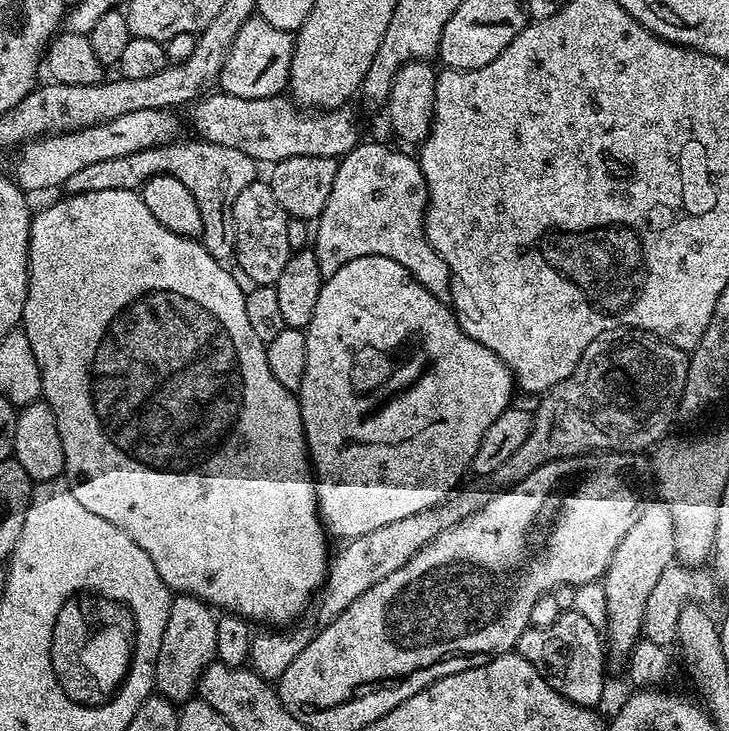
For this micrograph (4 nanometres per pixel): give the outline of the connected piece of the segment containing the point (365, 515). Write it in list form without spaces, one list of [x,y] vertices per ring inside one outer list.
[[[354,258],[354,262],[346,262],[346,266],[327,277],[320,285],[318,302],[314,305],[314,318],[310,318],[304,337],[306,374],[298,393],[304,423],[304,442],[308,445],[310,464],[314,469],[320,519],[333,537],[344,536],[345,541],[358,538],[362,534],[370,534],[370,530],[378,530],[378,526],[386,526],[386,522],[398,522],[398,518],[418,514],[447,501],[457,491],[456,483],[464,475],[469,475],[478,442],[482,442],[482,434],[490,430],[490,422],[494,422],[494,418],[498,418],[498,414],[502,414],[513,403],[512,371],[490,350],[486,350],[486,346],[474,342],[474,338],[470,338],[460,329],[455,311],[445,301],[434,298],[430,290],[426,290],[404,267],[390,258]]]

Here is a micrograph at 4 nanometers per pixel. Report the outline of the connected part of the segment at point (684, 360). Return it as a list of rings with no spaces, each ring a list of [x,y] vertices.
[[[615,328],[609,332],[603,332],[602,335],[594,338],[590,342],[590,346],[586,346],[586,350],[582,354],[578,366],[569,376],[541,395],[541,405],[538,406],[532,417],[531,434],[526,438],[526,442],[522,442],[522,446],[518,446],[518,450],[509,460],[502,462],[502,466],[494,474],[494,480],[497,480],[500,486],[511,486],[519,484],[521,480],[525,480],[531,472],[538,470],[543,464],[549,464],[562,458],[582,456],[589,452],[622,452],[633,454],[632,452],[640,452],[643,448],[647,448],[648,450],[660,444],[669,435],[670,430],[668,430],[668,427],[671,426],[672,419],[678,416],[680,412],[680,399],[684,396],[684,387],[686,386],[686,378],[688,377],[688,362],[689,357],[686,355],[685,349],[675,348],[674,345],[668,344],[656,336],[652,336],[649,332],[642,332],[635,328]]]

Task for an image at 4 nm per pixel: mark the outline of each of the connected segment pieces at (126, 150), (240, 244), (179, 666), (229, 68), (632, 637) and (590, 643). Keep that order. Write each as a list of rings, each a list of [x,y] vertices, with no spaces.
[[[154,108],[148,110],[133,110],[131,114],[122,114],[122,118],[114,118],[114,122],[106,122],[98,126],[83,128],[77,132],[57,132],[54,136],[41,136],[27,141],[19,149],[20,157],[16,160],[14,179],[25,193],[40,192],[43,188],[59,189],[78,170],[90,166],[93,162],[102,162],[105,158],[122,158],[122,154],[134,154],[138,150],[150,150],[160,144],[170,144],[177,139],[180,132],[180,120],[172,108]]]
[[[260,178],[253,180],[250,186],[246,186],[238,194],[238,198],[234,198],[232,213],[236,239],[234,264],[252,279],[253,285],[275,285],[278,274],[282,274],[293,252],[286,236],[288,213],[282,210],[282,206],[278,206],[278,198],[274,198],[272,187]]]
[[[177,595],[170,606],[170,618],[166,618],[166,634],[162,634],[162,646],[158,650],[155,691],[180,706],[197,695],[201,674],[216,660],[217,617],[204,601]]]
[[[253,14],[240,27],[232,45],[225,54],[220,71],[219,87],[238,98],[266,98],[279,96],[285,91],[292,61],[293,33],[278,26],[270,26],[258,14]]]
[[[663,507],[652,508],[632,523],[630,530],[626,530],[626,538],[618,542],[618,550],[610,558],[610,566],[604,571],[602,583],[606,594],[606,644],[620,655],[627,657],[641,639],[643,633],[643,610],[646,600],[653,592],[658,578],[669,565],[673,563],[674,526],[671,518]]]
[[[567,610],[549,628],[529,626],[515,646],[526,662],[530,662],[550,682],[558,694],[584,708],[596,708],[604,696],[604,652],[606,644],[597,625],[586,622],[582,614]]]

